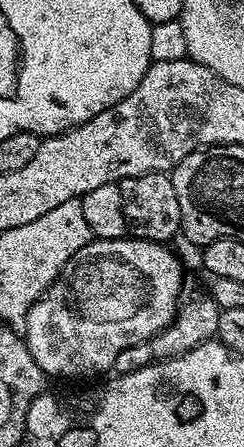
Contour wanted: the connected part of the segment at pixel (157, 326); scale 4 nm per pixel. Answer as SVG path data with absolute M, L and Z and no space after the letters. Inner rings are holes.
M94 238L84 248L80 248L72 256L72 260L68 260L68 264L58 274L58 279L54 281L46 293L32 304L32 308L26 317L26 329L24 337L26 346L32 352L32 356L36 360L36 364L40 364L40 368L51 379L54 378L94 378L97 374L113 371L116 356L120 356L120 352L124 352L124 348L132 348L141 342L149 342L151 338L156 337L163 328L169 326L174 320L175 314L178 312L180 299L182 294L182 266L178 263L176 255L170 251L169 245L160 242L145 242L139 238L117 238L116 240L108 240L107 238Z

